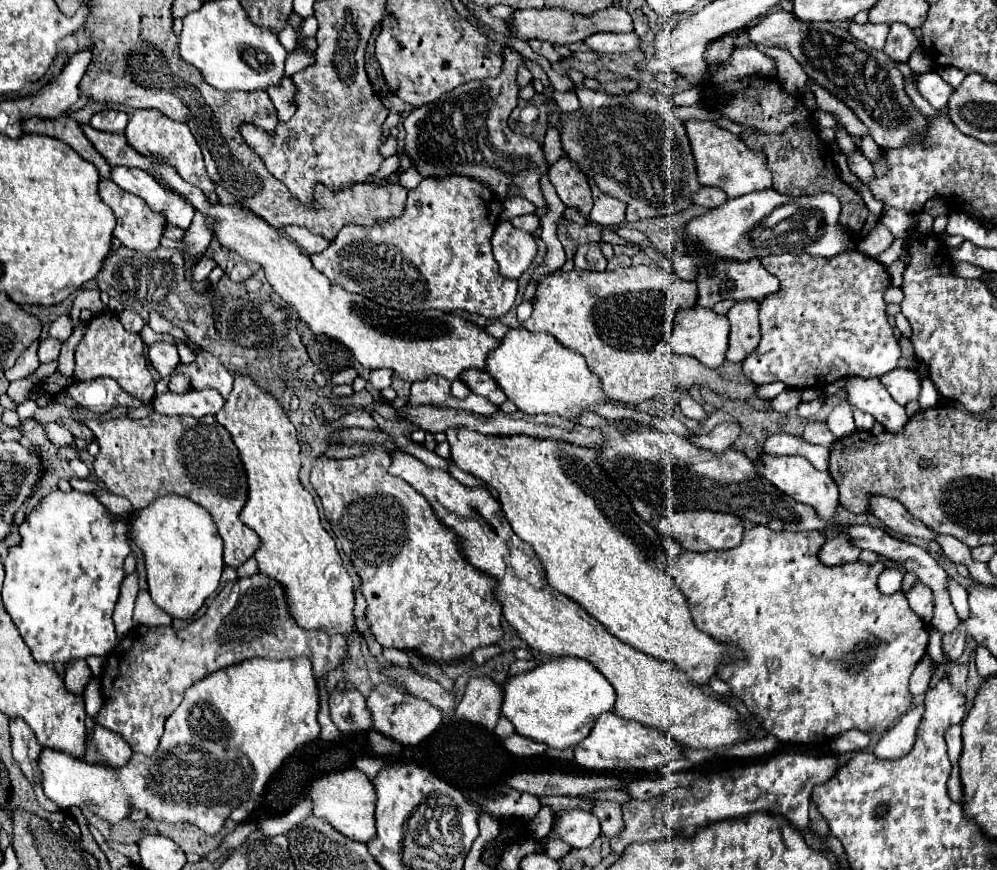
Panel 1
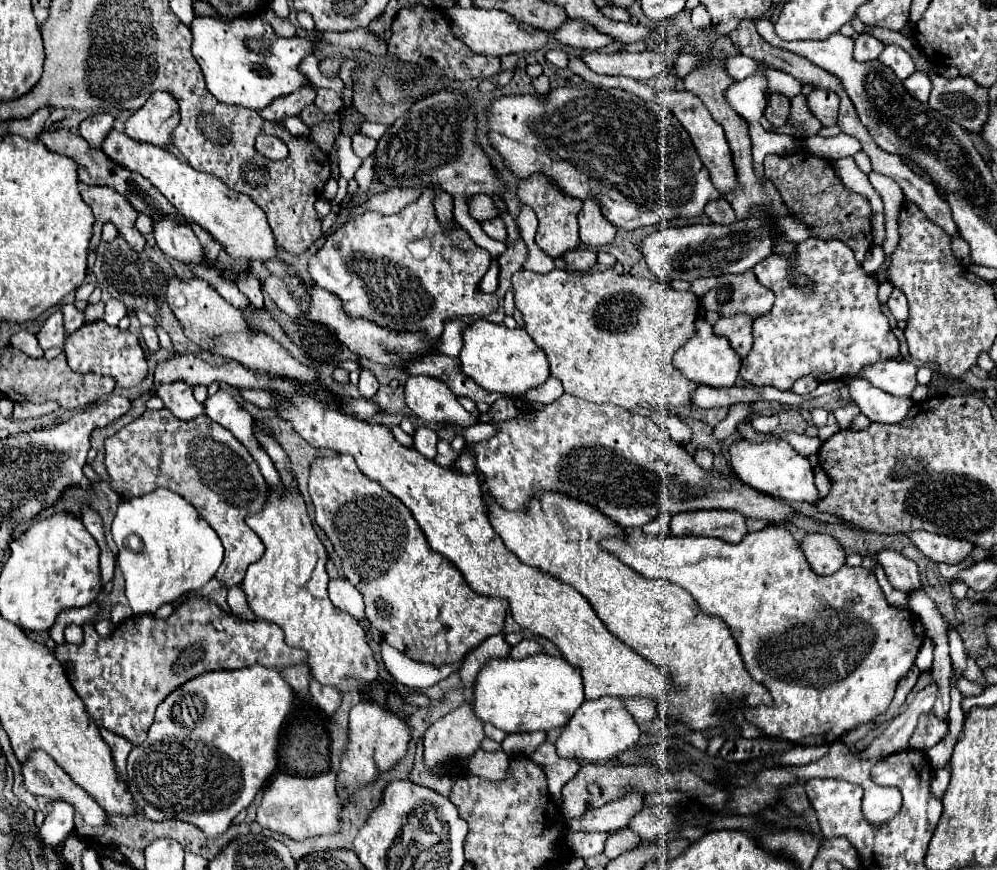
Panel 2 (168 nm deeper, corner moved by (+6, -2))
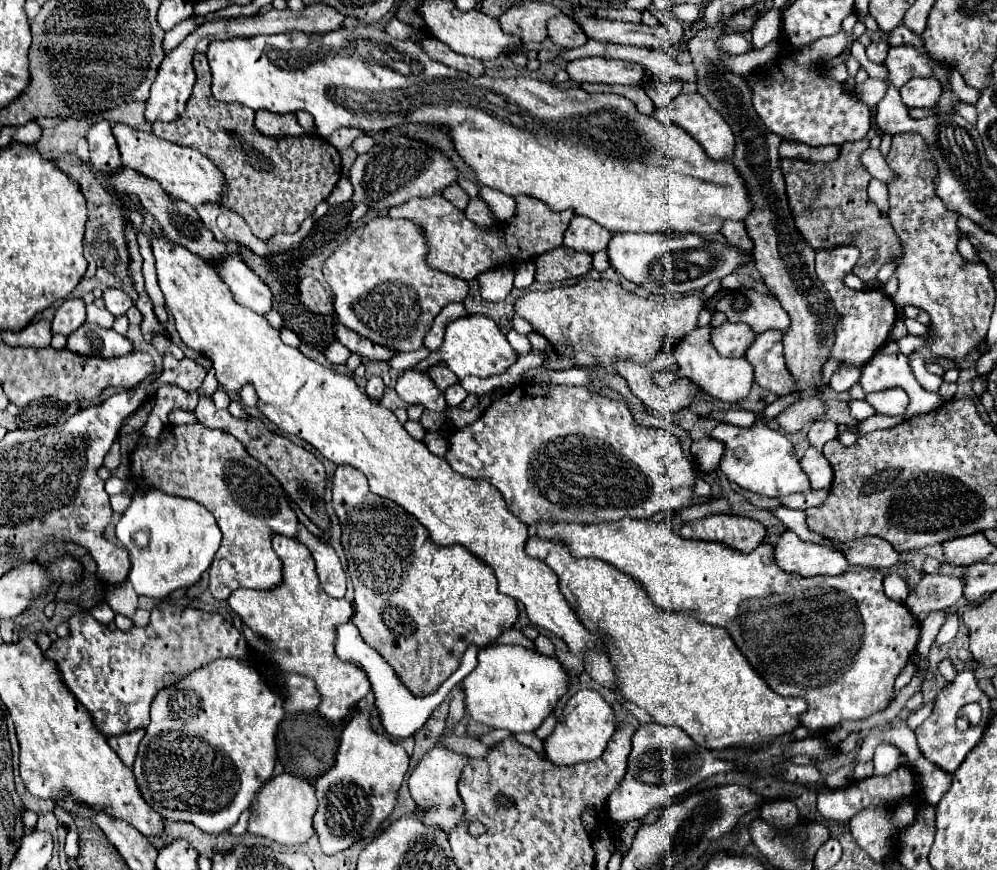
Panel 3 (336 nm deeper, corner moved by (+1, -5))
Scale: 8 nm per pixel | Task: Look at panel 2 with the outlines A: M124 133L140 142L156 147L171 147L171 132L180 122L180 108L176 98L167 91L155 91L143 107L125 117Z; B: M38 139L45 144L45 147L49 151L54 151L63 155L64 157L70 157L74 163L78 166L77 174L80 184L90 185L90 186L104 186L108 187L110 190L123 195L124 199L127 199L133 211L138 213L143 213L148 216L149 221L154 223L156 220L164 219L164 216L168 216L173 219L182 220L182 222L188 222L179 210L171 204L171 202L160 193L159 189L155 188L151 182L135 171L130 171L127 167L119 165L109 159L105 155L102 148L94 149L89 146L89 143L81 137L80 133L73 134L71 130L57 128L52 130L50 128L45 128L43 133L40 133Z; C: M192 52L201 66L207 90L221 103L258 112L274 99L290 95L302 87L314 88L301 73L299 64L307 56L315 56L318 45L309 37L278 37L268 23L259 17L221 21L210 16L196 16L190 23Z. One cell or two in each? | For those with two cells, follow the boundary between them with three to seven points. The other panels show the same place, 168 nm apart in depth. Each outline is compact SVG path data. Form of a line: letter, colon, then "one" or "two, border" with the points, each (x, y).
A: one
B: one
C: one

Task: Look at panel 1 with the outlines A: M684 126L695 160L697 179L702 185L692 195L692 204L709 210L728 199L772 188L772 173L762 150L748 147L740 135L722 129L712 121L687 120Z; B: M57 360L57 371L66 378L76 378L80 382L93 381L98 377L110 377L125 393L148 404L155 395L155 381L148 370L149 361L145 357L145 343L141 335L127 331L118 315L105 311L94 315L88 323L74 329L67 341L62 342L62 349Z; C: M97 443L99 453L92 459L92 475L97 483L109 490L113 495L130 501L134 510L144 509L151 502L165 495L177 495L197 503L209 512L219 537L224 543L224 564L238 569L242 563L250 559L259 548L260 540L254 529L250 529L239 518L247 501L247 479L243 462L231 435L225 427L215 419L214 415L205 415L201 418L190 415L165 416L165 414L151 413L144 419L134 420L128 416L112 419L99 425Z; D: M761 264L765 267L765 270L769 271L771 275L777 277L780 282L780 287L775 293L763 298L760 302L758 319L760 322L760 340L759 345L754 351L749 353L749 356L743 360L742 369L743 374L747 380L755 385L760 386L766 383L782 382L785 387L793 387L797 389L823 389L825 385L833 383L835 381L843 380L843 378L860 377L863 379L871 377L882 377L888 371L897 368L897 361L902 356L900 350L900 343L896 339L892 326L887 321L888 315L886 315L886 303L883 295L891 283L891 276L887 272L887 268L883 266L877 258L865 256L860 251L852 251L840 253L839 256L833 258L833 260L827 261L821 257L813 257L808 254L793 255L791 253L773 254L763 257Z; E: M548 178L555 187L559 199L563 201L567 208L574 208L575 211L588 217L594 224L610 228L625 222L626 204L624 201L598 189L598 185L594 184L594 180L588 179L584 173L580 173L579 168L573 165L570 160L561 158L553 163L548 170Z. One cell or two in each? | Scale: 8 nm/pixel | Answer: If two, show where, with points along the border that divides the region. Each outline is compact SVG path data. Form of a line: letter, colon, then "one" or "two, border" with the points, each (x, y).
A: two, border (702, 186), (716, 186), (728, 198)
B: two, border (86, 324), (83, 336), (74, 349), (73, 376)
C: one
D: one
E: two, border (589, 179), (587, 183), (593, 204), (589, 209), (588, 216)

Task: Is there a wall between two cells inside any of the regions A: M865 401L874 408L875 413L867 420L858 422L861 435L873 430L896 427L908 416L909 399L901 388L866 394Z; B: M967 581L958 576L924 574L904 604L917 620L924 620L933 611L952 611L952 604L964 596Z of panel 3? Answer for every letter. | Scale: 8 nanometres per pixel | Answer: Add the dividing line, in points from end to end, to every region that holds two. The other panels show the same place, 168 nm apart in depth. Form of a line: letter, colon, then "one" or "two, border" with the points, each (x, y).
A: two, border (875, 413), (899, 416), (902, 419)
B: one

